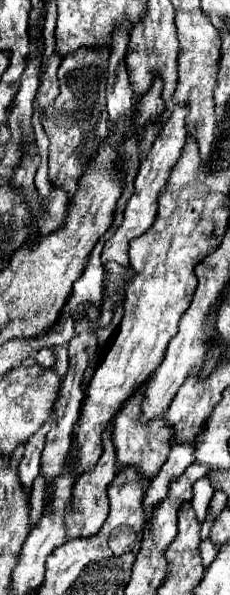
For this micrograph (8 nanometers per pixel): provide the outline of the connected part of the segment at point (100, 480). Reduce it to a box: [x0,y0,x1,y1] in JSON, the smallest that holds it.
[66,427,116,539]

